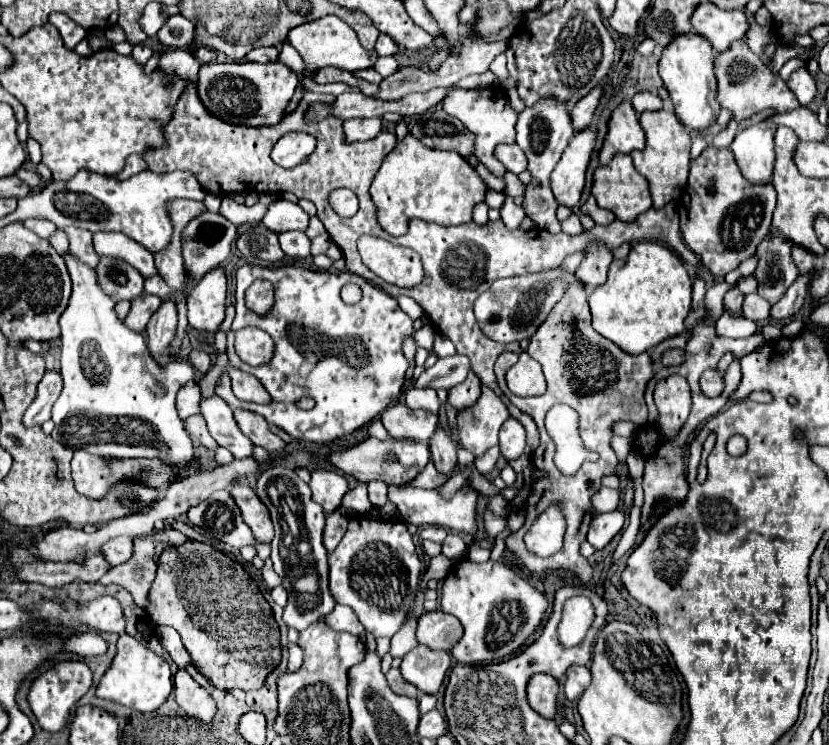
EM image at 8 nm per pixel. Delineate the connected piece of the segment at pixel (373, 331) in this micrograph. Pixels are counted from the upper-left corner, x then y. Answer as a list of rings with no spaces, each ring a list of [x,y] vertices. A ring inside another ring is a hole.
[[[244,265],[236,271],[236,317],[232,329],[226,333],[226,355],[232,367],[262,381],[272,395],[272,403],[258,405],[240,401],[230,387],[228,373],[218,379],[220,387],[216,383],[216,395],[220,395],[232,409],[240,407],[260,413],[270,425],[278,425],[298,441],[332,443],[332,439],[354,433],[370,423],[398,399],[408,369],[402,345],[412,335],[412,319],[398,307],[396,299],[350,271],[314,271],[294,265],[276,269]],[[254,279],[268,279],[274,285],[276,303],[266,317],[258,317],[244,305],[244,291]],[[346,283],[360,285],[362,301],[358,301],[358,305],[346,305],[340,299],[340,289]],[[244,327],[258,327],[274,339],[274,355],[270,363],[252,367],[238,357],[234,351],[234,333]],[[314,367],[320,367],[320,373],[316,373]],[[300,397],[312,397],[316,401],[314,409],[298,409],[294,401]]]

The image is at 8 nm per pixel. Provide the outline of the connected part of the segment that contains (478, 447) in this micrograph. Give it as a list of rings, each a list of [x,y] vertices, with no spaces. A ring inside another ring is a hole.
[[[482,387],[476,405],[458,413],[456,433],[460,445],[470,453],[476,453],[476,457],[486,453],[490,447],[498,445],[498,431],[508,417],[506,405],[494,395],[494,391]]]

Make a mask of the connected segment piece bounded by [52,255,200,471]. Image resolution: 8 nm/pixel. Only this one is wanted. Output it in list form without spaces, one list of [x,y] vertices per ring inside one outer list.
[[[66,255],[66,265],[72,277],[72,297],[66,311],[60,317],[60,373],[64,379],[64,389],[54,403],[54,439],[72,451],[84,449],[92,455],[116,457],[116,459],[160,459],[182,471],[200,463],[196,445],[192,443],[182,419],[176,411],[178,389],[194,377],[194,367],[188,361],[172,361],[160,367],[146,349],[144,337],[130,331],[114,313],[114,301],[100,291],[96,283],[96,271],[88,269],[74,255]]]

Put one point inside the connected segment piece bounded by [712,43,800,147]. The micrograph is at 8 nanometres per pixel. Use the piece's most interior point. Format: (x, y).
(745, 86)

